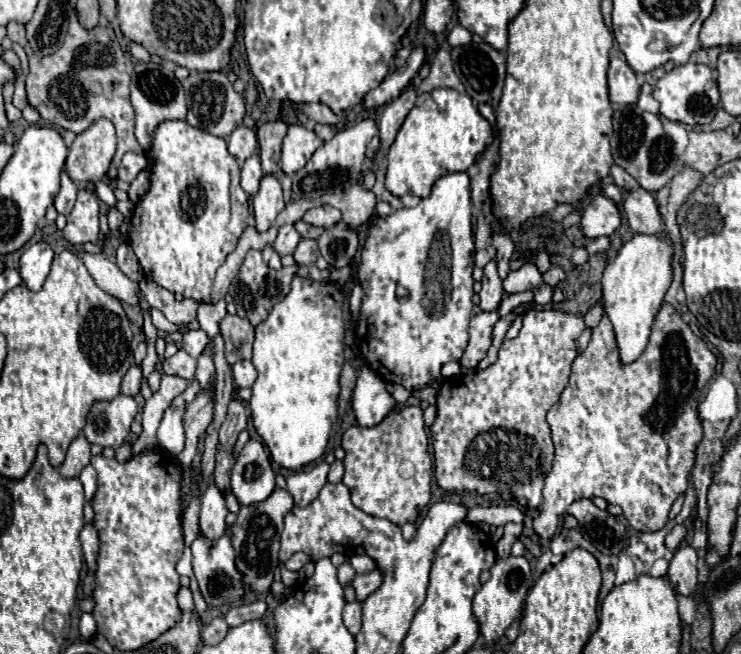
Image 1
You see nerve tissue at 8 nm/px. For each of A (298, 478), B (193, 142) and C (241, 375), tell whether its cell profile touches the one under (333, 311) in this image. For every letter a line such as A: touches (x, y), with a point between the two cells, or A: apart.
A: touches (306, 466)
B: apart
C: touches (256, 372)

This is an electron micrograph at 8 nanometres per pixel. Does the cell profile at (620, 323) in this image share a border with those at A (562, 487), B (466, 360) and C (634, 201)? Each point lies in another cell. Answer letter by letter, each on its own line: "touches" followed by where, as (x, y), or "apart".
A: touches (616, 340)
B: apart
C: touches (647, 233)

